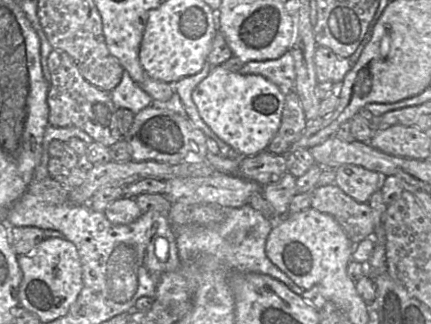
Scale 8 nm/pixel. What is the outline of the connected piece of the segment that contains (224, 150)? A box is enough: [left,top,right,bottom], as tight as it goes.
[168,60,230,157]

